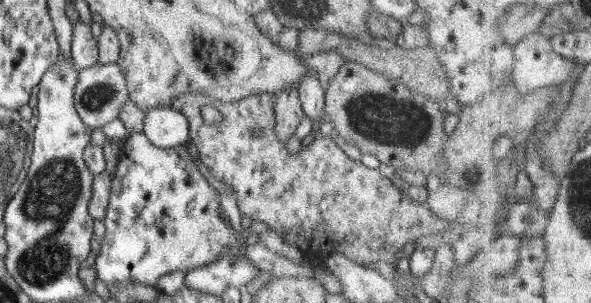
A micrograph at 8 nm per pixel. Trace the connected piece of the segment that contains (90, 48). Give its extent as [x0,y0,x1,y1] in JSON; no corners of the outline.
[71,21,98,69]

